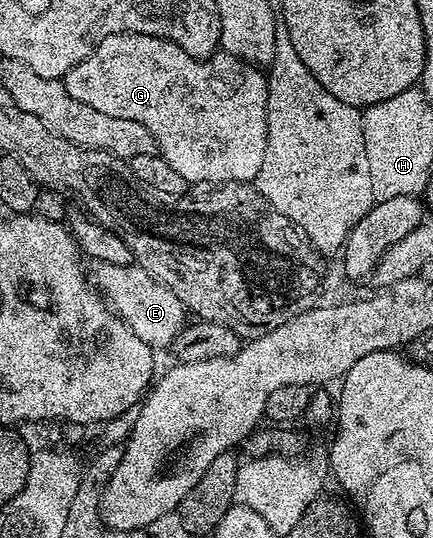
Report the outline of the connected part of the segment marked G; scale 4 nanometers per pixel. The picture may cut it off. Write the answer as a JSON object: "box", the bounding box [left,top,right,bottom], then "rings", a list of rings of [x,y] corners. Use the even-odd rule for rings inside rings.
{"box":[63,34,268,184],"rings":[[[115,34],[106,36],[63,79],[64,87],[70,96],[76,100],[82,100],[82,104],[90,104],[90,108],[98,108],[98,112],[106,112],[106,116],[122,116],[122,120],[138,120],[138,124],[146,124],[150,128],[150,136],[154,136],[158,152],[168,161],[174,172],[180,173],[190,184],[223,184],[225,182],[255,183],[258,172],[262,168],[262,160],[266,160],[266,148],[268,147],[268,80],[265,71],[261,67],[244,62],[232,54],[217,52],[207,60],[201,60],[190,56],[181,46],[168,41],[167,38],[150,36],[149,34]]]}

